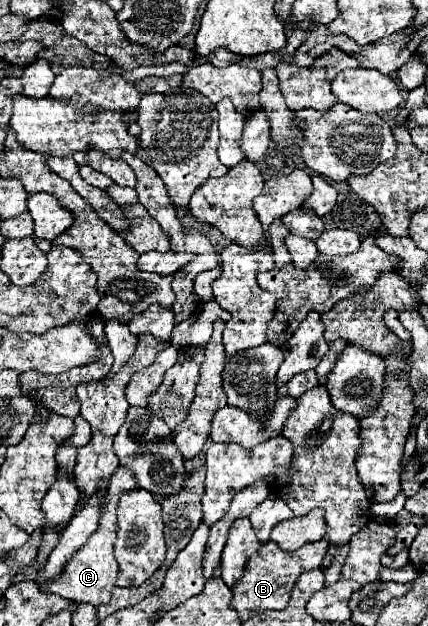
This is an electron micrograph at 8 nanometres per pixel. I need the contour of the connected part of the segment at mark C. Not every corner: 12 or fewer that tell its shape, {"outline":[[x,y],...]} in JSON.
{"outline":[[119,466],[101,502],[99,528],[41,592],[107,604],[117,578],[117,504],[137,490]]}

